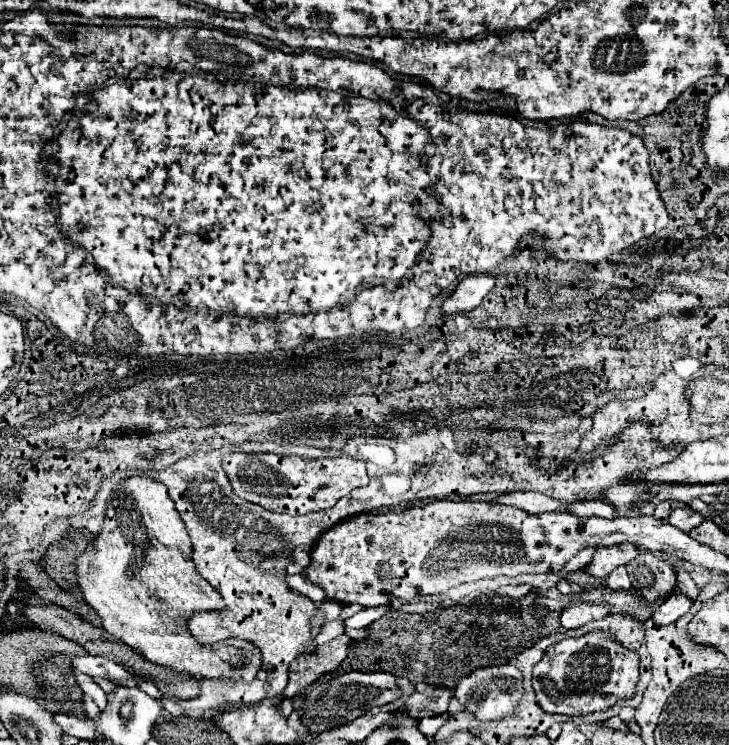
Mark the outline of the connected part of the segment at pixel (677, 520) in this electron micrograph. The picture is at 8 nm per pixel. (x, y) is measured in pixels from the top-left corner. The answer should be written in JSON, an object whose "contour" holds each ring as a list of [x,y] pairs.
{"contour":[[[690,507],[674,509],[674,511],[670,513],[670,519],[668,519],[668,523],[670,523],[670,525],[678,527],[678,529],[680,529],[680,531],[684,531],[684,533],[692,531],[692,529],[694,529],[694,527],[698,527],[702,521],[704,521],[704,517],[702,517],[698,511],[690,509]]]}

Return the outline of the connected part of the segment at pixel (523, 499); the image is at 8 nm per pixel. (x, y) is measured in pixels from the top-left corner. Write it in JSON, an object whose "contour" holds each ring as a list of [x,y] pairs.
{"contour":[[[510,493],[510,495],[500,495],[496,499],[498,503],[506,503],[506,505],[514,505],[518,509],[524,511],[532,511],[532,513],[550,513],[550,511],[564,511],[564,505],[546,497],[544,493]]]}

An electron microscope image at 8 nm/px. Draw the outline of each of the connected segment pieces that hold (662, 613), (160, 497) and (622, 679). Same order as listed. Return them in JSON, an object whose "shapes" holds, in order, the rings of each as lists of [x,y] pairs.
{"shapes":[[[[672,593],[672,595],[652,613],[652,619],[654,619],[658,625],[676,623],[690,607],[692,607],[692,601],[690,601],[686,595],[682,595],[682,593]]],[[[130,477],[122,481],[108,501],[104,527],[96,535],[96,541],[90,541],[90,547],[84,551],[76,551],[74,559],[70,561],[72,565],[68,571],[70,579],[64,609],[76,611],[82,619],[86,619],[86,605],[90,605],[98,613],[102,629],[146,655],[150,663],[170,667],[178,673],[198,675],[214,681],[222,679],[228,683],[250,683],[258,673],[258,667],[262,665],[262,653],[252,643],[246,643],[244,639],[224,639],[222,643],[212,643],[212,647],[206,647],[190,635],[190,617],[202,611],[222,611],[224,599],[218,595],[218,591],[214,591],[214,587],[210,587],[210,583],[206,583],[206,579],[198,575],[192,561],[190,535],[162,483],[148,477]]],[[[596,631],[578,639],[564,639],[548,647],[544,657],[534,665],[532,685],[536,689],[536,699],[544,711],[564,713],[564,715],[588,715],[592,711],[604,711],[612,707],[618,699],[632,697],[638,681],[638,665],[640,665],[640,657],[634,651],[624,649],[620,643],[610,639],[610,635],[606,635],[604,631]]]]}

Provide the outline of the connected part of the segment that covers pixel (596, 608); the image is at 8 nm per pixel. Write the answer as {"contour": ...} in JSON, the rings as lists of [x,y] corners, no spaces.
{"contour":[[[576,603],[562,611],[562,627],[566,629],[578,629],[582,625],[588,625],[590,621],[604,619],[606,615],[614,615],[612,605],[608,603]]]}

